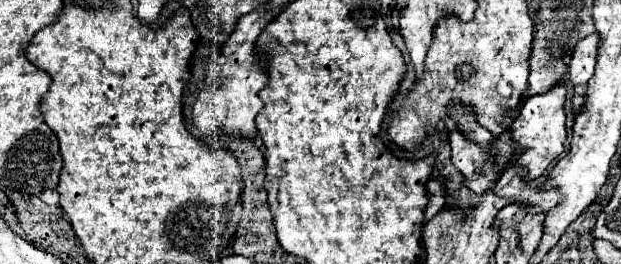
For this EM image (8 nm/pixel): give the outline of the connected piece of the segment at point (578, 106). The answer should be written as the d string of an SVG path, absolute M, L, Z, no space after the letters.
M590 34L576 44L576 48L570 56L568 76L570 76L570 82L574 84L574 98L572 98L574 116L578 116L582 112L586 84L592 78L592 72L596 66L596 52L598 52L598 38L596 38L596 34Z

